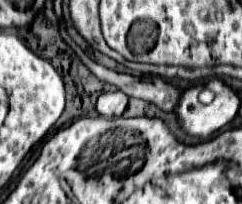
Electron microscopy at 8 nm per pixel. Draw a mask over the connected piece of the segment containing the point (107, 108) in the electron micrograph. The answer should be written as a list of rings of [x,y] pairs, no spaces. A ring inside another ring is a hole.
[[[104,92],[96,102],[96,110],[104,118],[120,118],[126,110],[128,96],[124,92]]]

